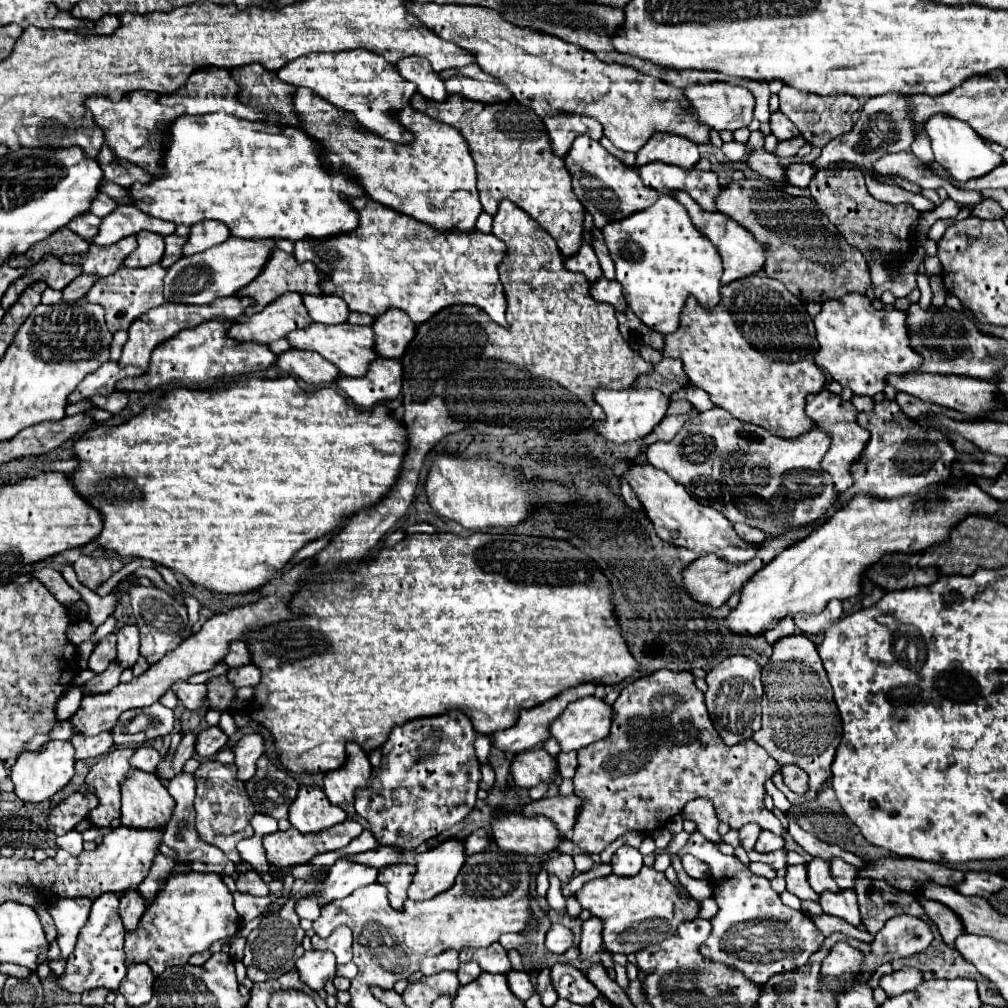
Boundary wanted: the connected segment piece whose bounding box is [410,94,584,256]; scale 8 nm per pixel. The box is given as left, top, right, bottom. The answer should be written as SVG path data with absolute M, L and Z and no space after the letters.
M414 94L410 106L456 128L464 136L474 158L477 189L484 212L494 214L498 202L506 198L530 214L530 218L534 218L540 228L556 240L564 256L576 254L582 242L584 208L572 192L564 160L556 158L550 150L550 140L540 116L516 100L504 104L482 104L460 94L450 94L442 102L430 102L420 94Z

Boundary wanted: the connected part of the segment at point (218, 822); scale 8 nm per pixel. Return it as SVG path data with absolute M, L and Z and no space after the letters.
M206 760L200 764L200 768L194 772L196 780L196 830L202 840L208 844L218 846L234 864L240 864L240 854L236 850L236 844L244 838L252 838L254 830L250 826L250 818L254 816L254 804L248 800L244 782L238 782L236 778L238 768L234 764L222 764L218 760Z

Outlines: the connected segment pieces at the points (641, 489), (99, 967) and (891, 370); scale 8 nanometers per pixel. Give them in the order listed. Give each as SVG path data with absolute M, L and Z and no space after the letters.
M634 462L630 470L626 472L626 480L638 494L642 508L646 516L652 520L656 534L674 546L684 546L700 554L716 554L720 558L726 558L732 564L748 562L754 558L756 548L750 542L744 542L732 528L732 524L714 508L702 506L698 500L694 500L684 486L674 482L666 472L654 468L648 462Z
M100 894L90 910L90 918L86 926L82 928L82 934L78 936L78 944L74 954L70 954L66 962L66 970L60 976L60 984L70 992L84 992L94 988L108 988L116 990L120 986L120 980L126 976L126 954L124 954L124 926L118 914L120 898L118 894Z
M846 294L844 300L830 298L822 302L814 326L820 344L814 362L836 382L848 386L856 396L876 396L884 390L886 376L918 372L922 364L922 358L908 342L906 312L896 308L876 308L864 294Z

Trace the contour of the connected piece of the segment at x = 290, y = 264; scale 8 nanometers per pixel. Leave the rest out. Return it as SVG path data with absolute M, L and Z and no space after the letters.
M278 248L274 250L274 258L266 262L266 270L262 270L262 274L258 274L250 286L238 290L238 296L250 296L256 302L258 310L262 310L266 304L286 292L320 294L320 280L322 274L312 262L300 264L292 254L286 254Z

